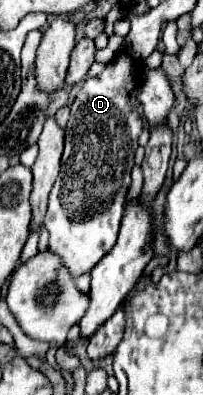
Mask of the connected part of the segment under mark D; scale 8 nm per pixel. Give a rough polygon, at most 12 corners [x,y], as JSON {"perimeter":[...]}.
{"perimeter":[[122,51],[72,103],[44,227],[74,277],[116,245],[138,63]]}

